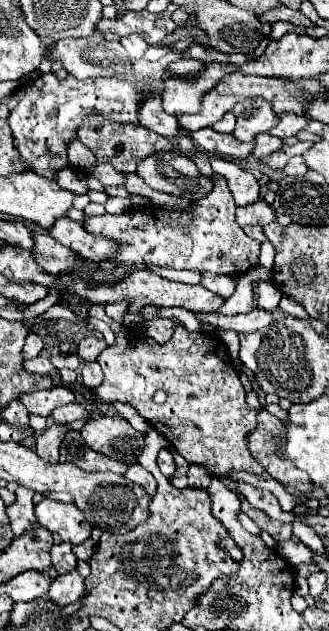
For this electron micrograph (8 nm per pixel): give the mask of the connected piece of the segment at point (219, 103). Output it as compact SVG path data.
M233 76L233 78L225 78L215 90L211 90L211 94L207 94L203 98L203 106L201 112L197 114L181 114L179 118L179 126L185 130L199 130L205 126L213 126L217 122L217 118L221 118L225 112L233 110L235 102L243 102L247 98L263 98L265 102L271 102L271 108L275 110L275 114L285 114L285 112L293 112L297 104L303 102L303 96L299 92L295 92L295 82L291 80L283 80L283 78L265 78L265 76Z

